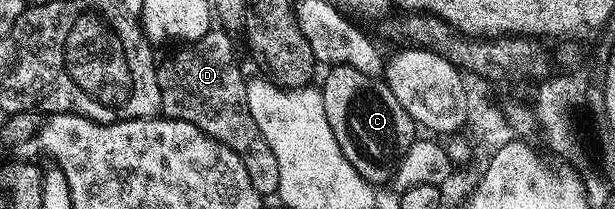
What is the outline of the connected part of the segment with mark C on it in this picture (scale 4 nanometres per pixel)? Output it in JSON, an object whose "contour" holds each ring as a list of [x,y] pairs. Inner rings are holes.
{"contour":[[[348,65],[331,66],[320,82],[324,117],[332,125],[332,133],[348,161],[369,183],[389,184],[402,158],[416,138],[414,118],[407,113],[404,105],[396,101],[389,87],[381,78],[360,73]]]}

